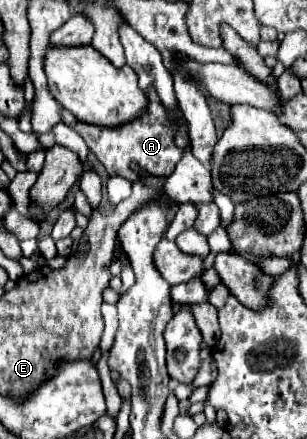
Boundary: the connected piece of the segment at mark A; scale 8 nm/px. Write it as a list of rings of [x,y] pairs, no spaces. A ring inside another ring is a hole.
[[[148,88],[146,94],[148,94],[148,100],[150,100],[150,106],[148,106],[146,114],[142,118],[136,118],[134,122],[128,122],[126,126],[114,128],[114,130],[100,128],[100,126],[88,126],[88,124],[78,122],[70,112],[66,112],[66,110],[60,112],[62,122],[66,126],[74,128],[86,140],[88,148],[106,166],[110,176],[118,174],[118,176],[128,178],[130,182],[136,182],[138,174],[130,170],[132,162],[136,162],[140,168],[148,170],[154,176],[168,176],[168,174],[172,174],[174,166],[178,164],[178,160],[182,156],[182,152],[174,144],[174,126],[172,126],[172,120],[168,116],[168,110],[162,106],[158,94],[152,88]]]

